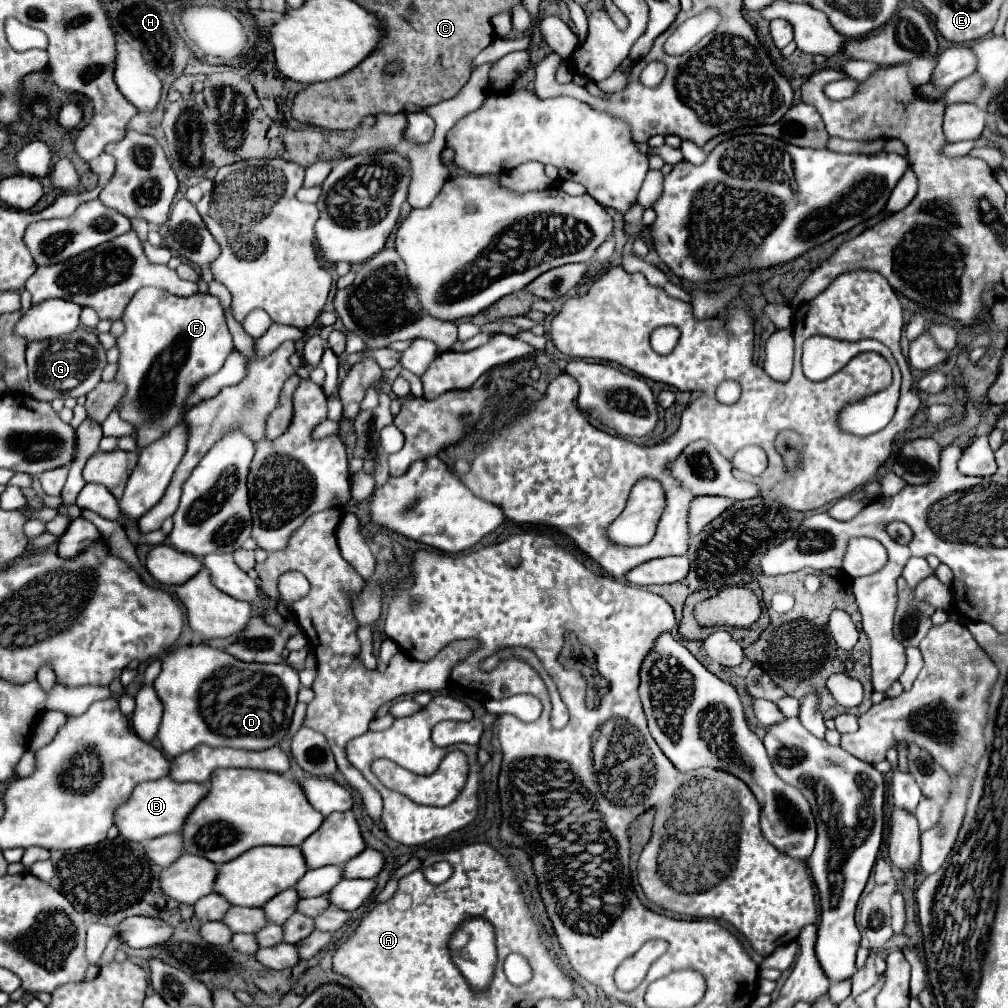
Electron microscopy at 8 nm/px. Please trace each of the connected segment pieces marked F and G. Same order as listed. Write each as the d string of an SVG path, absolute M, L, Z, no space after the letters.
M142 288L132 296L130 304L126 306L122 322L126 326L126 332L118 338L120 360L116 380L126 384L126 394L118 402L118 408L122 410L122 418L130 420L136 426L138 448L144 448L146 444L158 440L158 436L162 436L170 426L182 420L186 394L190 394L192 386L198 384L202 378L218 372L234 346L226 326L224 308L220 300L212 294L196 292L192 296L180 298L160 288Z
M78 326L74 332L48 340L34 340L26 350L30 396L52 402L54 398L78 398L96 388L106 368L106 350L98 340L98 332Z

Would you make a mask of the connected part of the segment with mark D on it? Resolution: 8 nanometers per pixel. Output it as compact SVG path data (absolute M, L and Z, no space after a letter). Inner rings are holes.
M194 644L166 654L154 688L164 704L158 742L162 752L174 758L200 744L242 750L268 750L278 746L290 726L300 680L292 666L246 664L222 650ZM202 712L210 712L210 724Z

